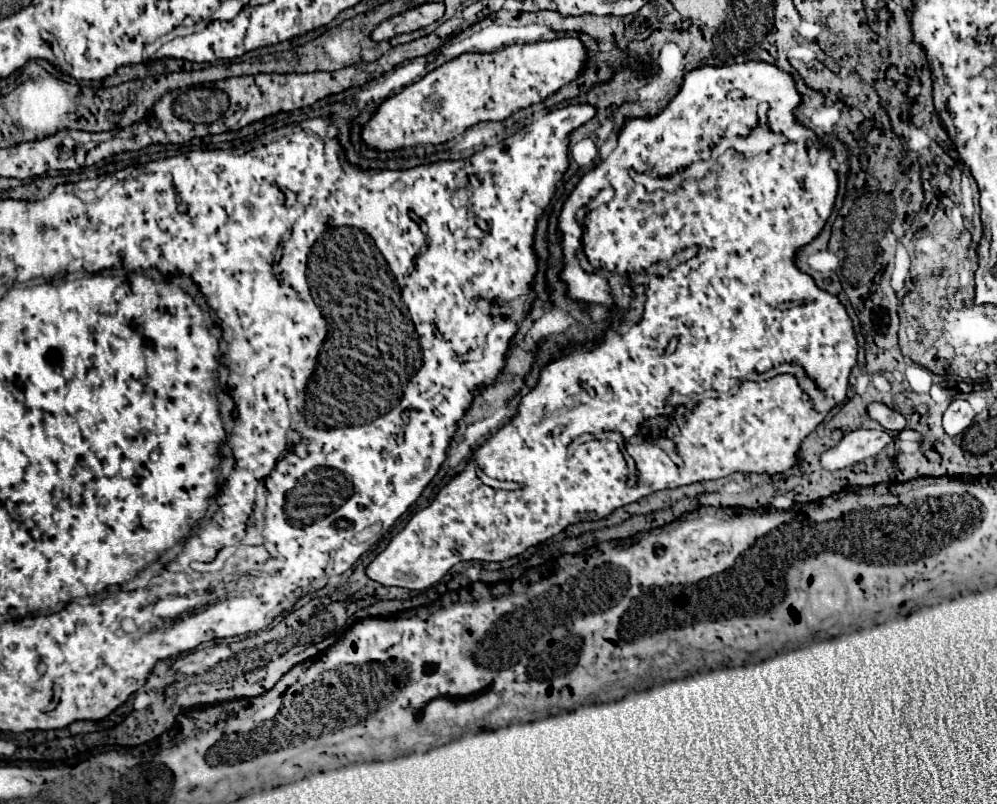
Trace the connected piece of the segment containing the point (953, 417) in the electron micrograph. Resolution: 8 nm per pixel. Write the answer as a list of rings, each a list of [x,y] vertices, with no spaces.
[[[968,401],[950,403],[950,407],[944,413],[944,431],[946,431],[946,435],[956,437],[956,435],[964,433],[972,425],[974,417],[976,417],[976,413],[974,413],[974,409],[970,407]]]

